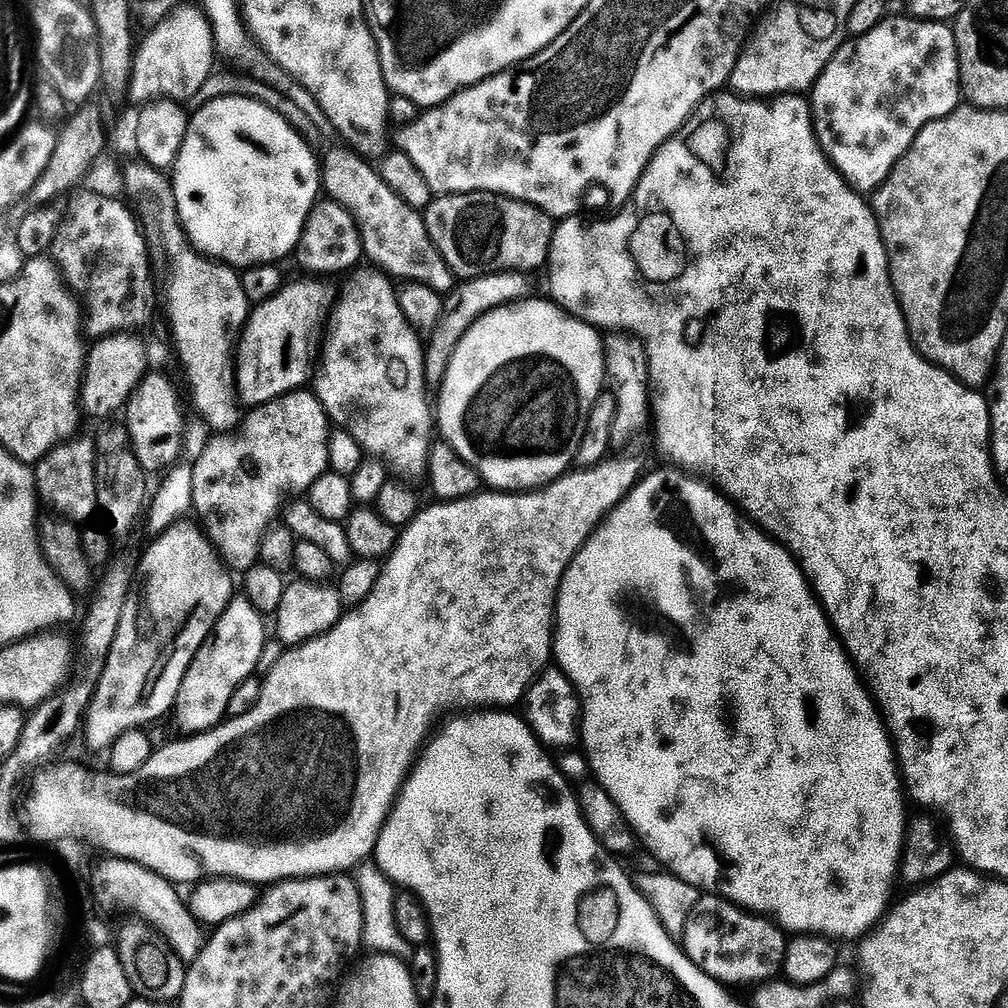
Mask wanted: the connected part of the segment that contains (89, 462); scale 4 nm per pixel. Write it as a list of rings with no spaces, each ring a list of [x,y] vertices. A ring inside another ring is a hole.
[[[73,438],[56,445],[51,452],[35,465],[36,491],[39,499],[57,508],[61,517],[73,522],[88,520],[98,512],[98,490],[96,489],[96,464],[98,444],[95,439]]]

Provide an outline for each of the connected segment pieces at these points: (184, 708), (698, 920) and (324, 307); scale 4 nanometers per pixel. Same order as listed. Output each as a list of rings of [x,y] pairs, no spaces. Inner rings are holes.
[[[240,594],[226,606],[222,618],[212,628],[212,635],[193,651],[191,660],[187,661],[182,672],[180,691],[176,694],[176,708],[180,712],[180,720],[184,724],[200,724],[196,726],[212,726],[225,719],[224,711],[228,708],[228,699],[251,678],[260,668],[260,659],[264,645],[269,643],[270,628],[264,625],[265,617],[252,604],[247,595]]]
[[[715,894],[701,895],[689,911],[682,935],[684,953],[710,978],[725,986],[750,984],[777,979],[784,966],[789,937],[775,920],[746,908],[739,908],[730,900]]]
[[[304,278],[297,284],[285,283],[274,298],[255,305],[248,322],[242,329],[244,338],[239,339],[238,365],[236,368],[236,389],[239,397],[248,406],[269,404],[288,392],[305,387],[304,384],[314,372],[314,364],[307,358],[306,348],[316,344],[320,323],[329,319],[328,307],[332,304],[332,292],[327,283],[316,278]],[[320,283],[320,284],[319,284]],[[241,344],[241,348],[240,348]],[[312,372],[312,373],[311,373]]]

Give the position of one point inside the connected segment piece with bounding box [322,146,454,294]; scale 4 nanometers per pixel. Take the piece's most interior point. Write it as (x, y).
(396, 238)

